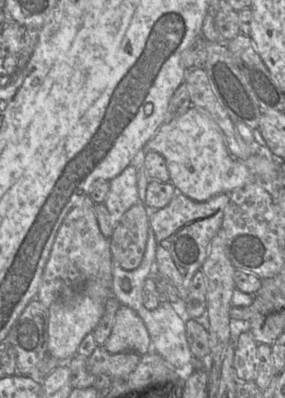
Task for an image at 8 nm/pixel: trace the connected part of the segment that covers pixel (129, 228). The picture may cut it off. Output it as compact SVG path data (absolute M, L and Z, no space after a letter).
M143 202L131 206L110 237L112 261L125 270L134 270L142 262L148 239L149 212Z

